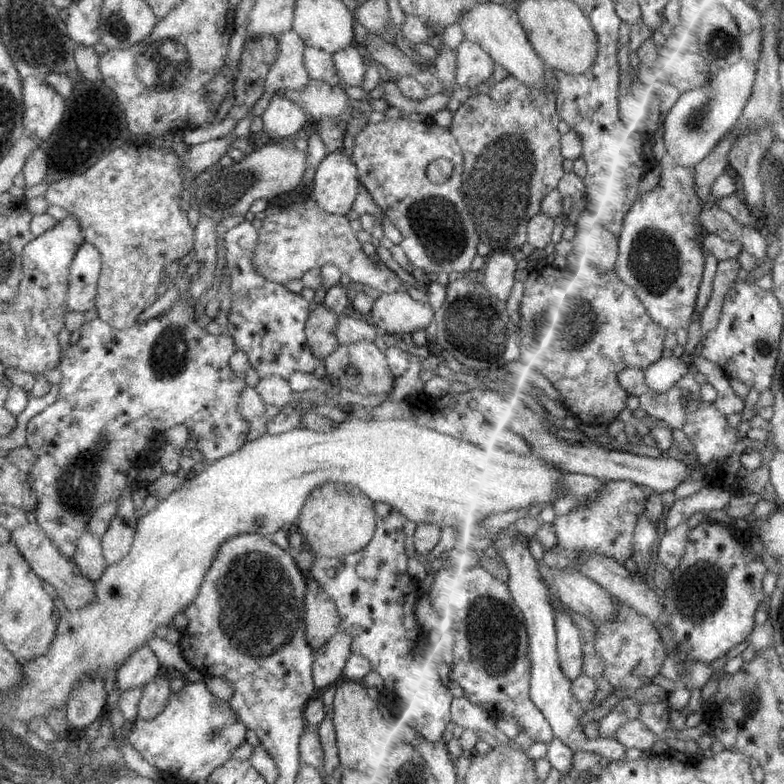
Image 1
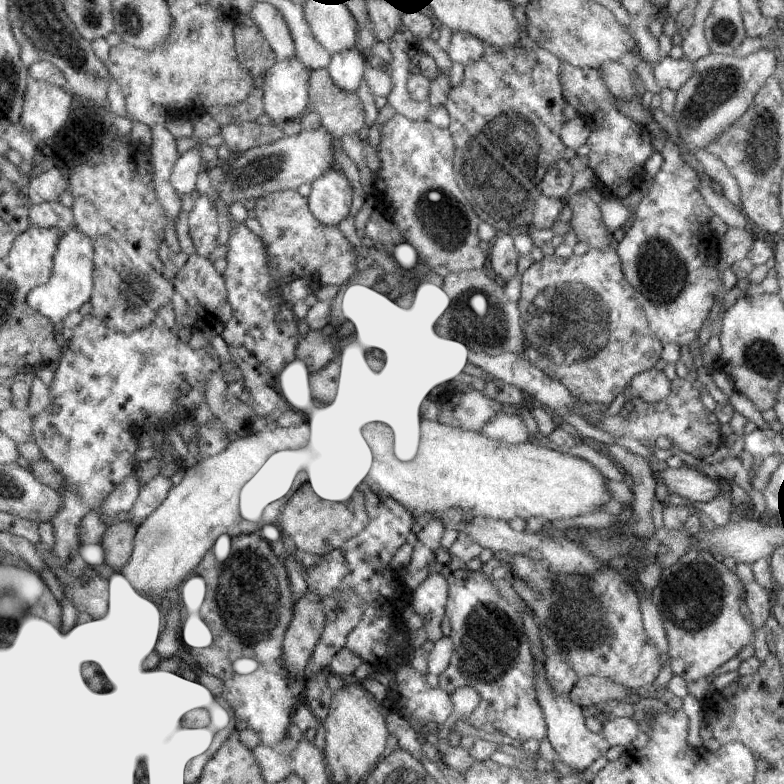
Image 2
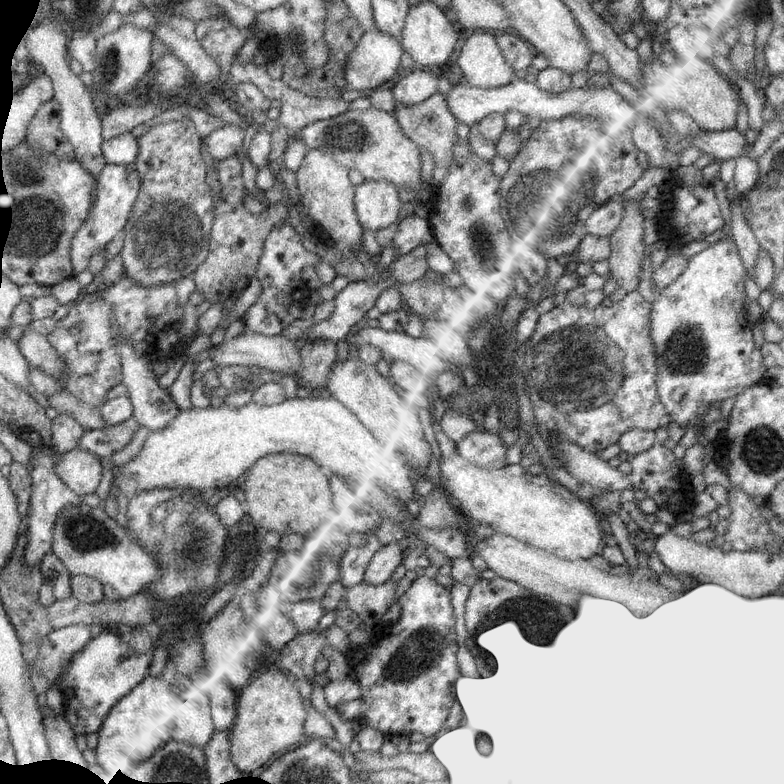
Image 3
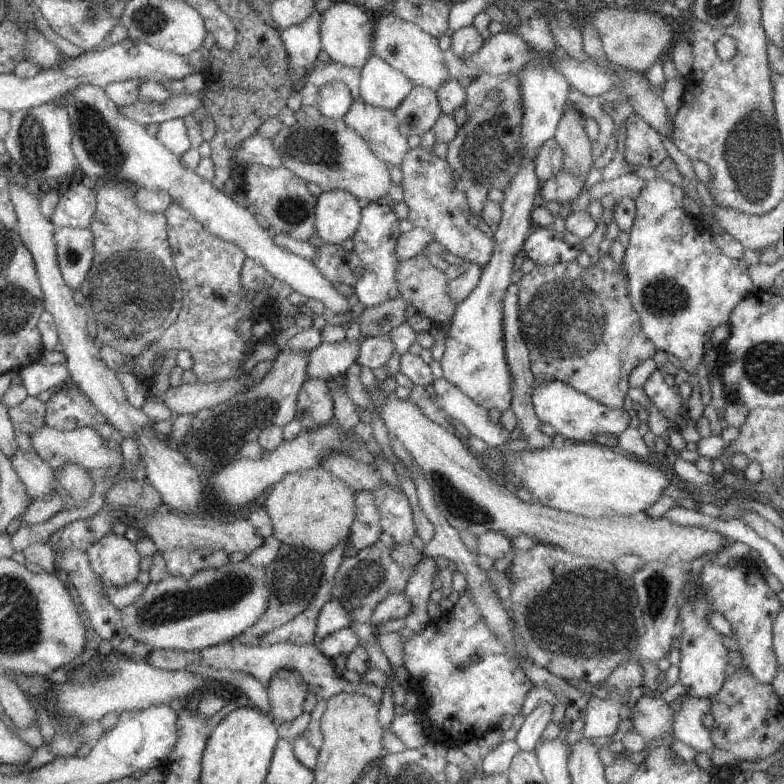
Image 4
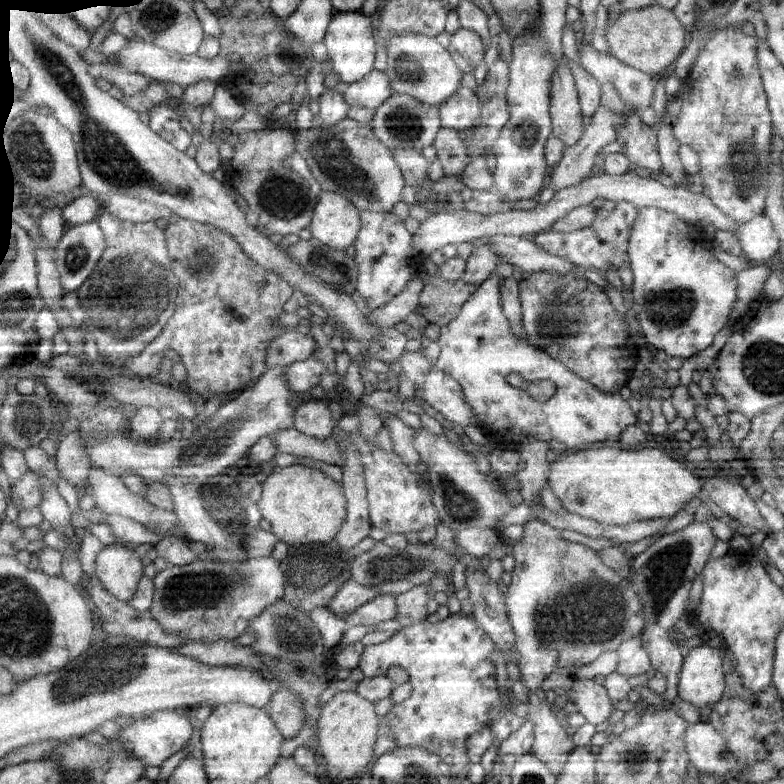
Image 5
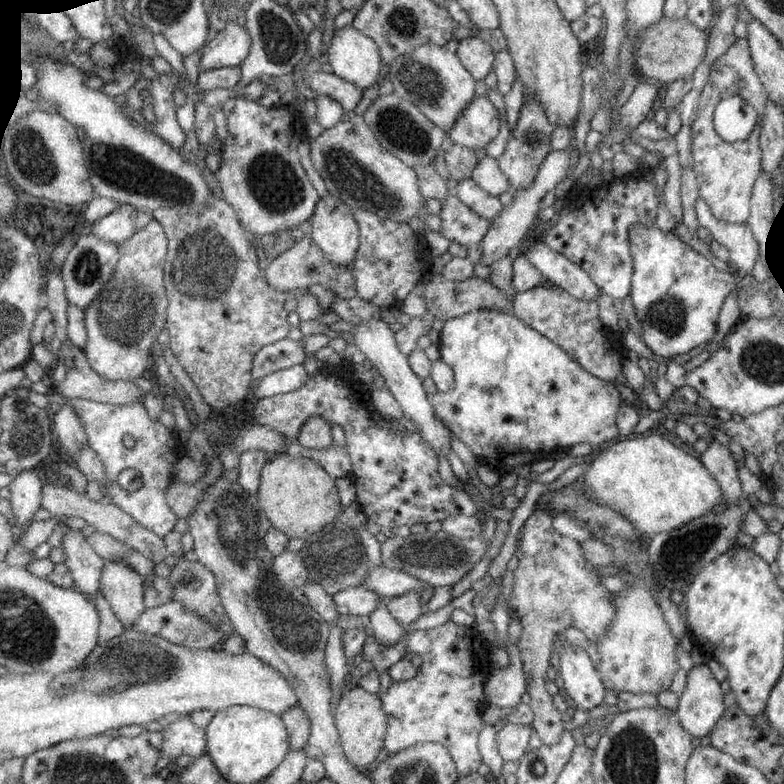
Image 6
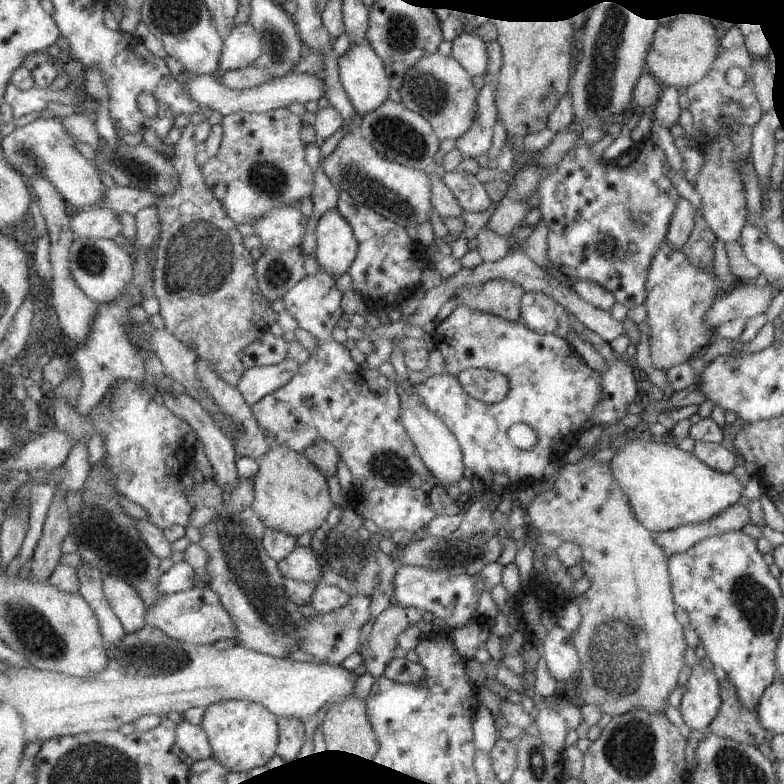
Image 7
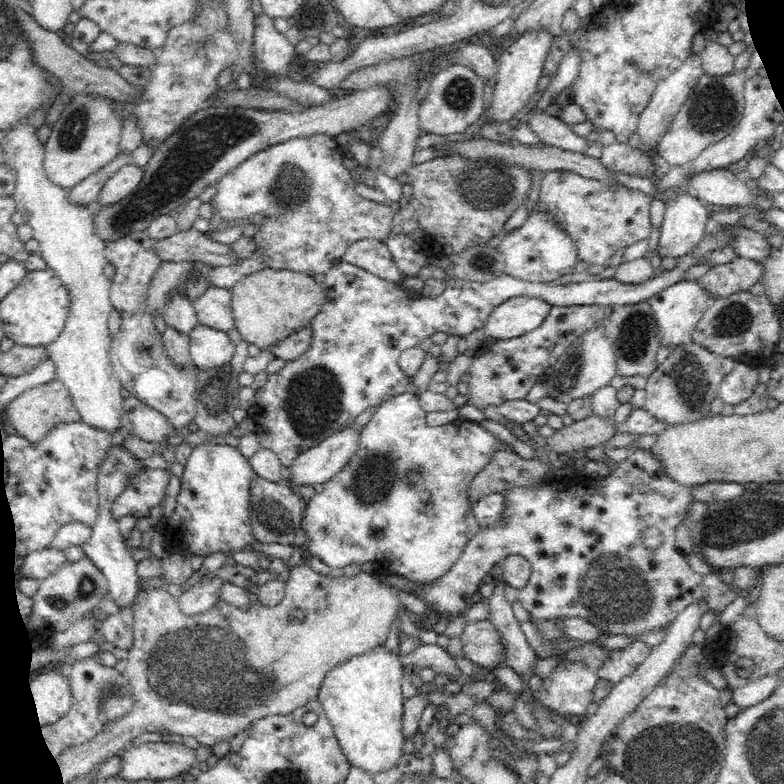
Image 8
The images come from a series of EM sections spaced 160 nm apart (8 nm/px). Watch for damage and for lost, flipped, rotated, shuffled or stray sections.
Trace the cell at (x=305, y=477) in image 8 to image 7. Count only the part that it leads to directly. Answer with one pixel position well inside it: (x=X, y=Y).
(x=436, y=445)

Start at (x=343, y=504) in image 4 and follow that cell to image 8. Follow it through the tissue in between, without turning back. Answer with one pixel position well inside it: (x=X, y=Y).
(x=270, y=303)

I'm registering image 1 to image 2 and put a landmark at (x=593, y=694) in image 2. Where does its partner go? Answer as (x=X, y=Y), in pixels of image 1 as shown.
(x=591, y=691)

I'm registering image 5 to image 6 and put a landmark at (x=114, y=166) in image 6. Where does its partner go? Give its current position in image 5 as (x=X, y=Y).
(x=110, y=164)

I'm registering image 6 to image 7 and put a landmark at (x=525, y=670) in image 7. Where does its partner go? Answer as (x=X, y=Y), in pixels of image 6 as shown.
(x=527, y=663)

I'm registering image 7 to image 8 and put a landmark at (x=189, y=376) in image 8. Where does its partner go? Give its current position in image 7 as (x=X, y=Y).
(x=339, y=586)

